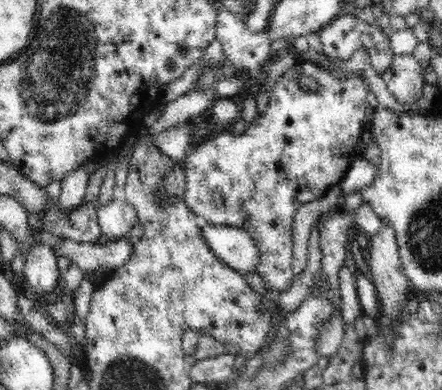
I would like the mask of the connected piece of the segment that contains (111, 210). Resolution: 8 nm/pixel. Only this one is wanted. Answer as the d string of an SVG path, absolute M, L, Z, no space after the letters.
M116 199L105 207L98 205L97 219L102 235L110 240L127 235L131 228L138 223L135 209Z

